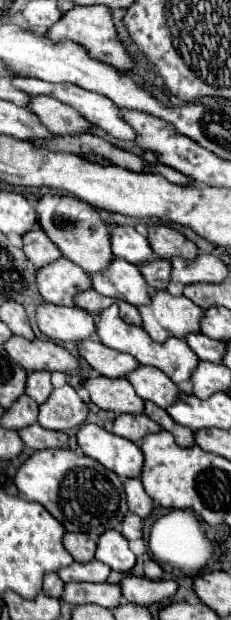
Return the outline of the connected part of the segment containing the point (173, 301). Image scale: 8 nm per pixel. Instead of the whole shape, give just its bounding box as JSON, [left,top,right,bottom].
[138,290,202,342]

